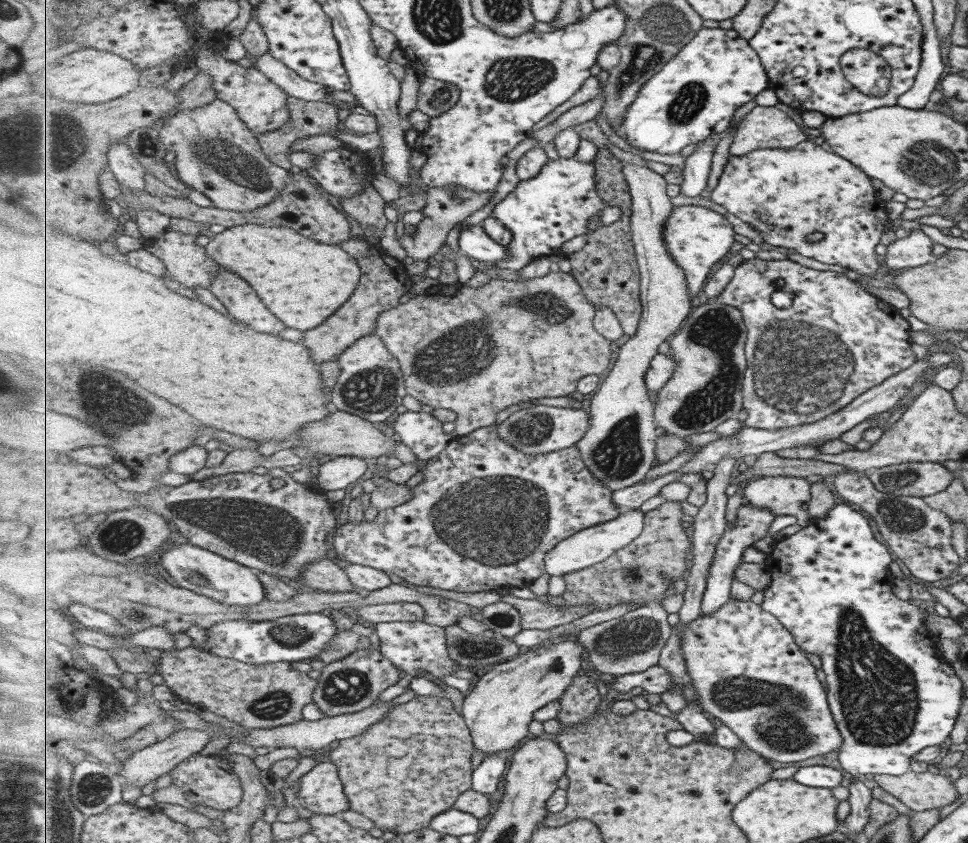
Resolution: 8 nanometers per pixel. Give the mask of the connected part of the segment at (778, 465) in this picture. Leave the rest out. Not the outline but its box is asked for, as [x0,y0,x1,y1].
[731,452,849,488]

